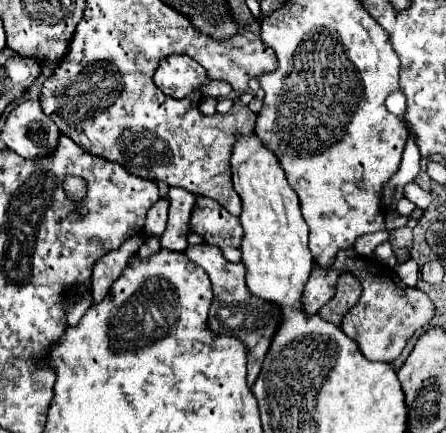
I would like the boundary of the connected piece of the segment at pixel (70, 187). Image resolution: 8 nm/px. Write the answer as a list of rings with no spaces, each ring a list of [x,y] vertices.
[[[66,178],[64,186],[66,186],[66,192],[70,194],[70,198],[74,198],[74,200],[80,200],[84,196],[84,192],[86,192],[84,182],[80,178]]]

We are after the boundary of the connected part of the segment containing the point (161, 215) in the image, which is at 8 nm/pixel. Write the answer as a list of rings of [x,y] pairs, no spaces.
[[[160,198],[158,204],[154,204],[146,214],[146,236],[162,236],[168,222],[168,200]]]

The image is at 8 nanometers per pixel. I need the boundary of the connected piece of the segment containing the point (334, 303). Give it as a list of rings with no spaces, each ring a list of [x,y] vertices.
[[[342,272],[336,284],[336,296],[330,300],[330,304],[326,304],[326,308],[320,310],[320,316],[324,320],[340,324],[344,314],[360,300],[360,294],[362,288],[358,278],[352,272]]]

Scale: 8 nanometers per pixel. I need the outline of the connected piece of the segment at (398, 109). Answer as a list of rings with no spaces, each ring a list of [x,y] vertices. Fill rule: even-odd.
[[[398,90],[398,92],[392,92],[388,98],[386,98],[386,106],[392,114],[396,114],[398,118],[404,120],[404,108],[406,108],[406,98],[404,94]]]

